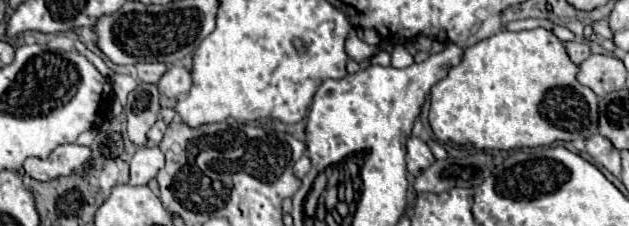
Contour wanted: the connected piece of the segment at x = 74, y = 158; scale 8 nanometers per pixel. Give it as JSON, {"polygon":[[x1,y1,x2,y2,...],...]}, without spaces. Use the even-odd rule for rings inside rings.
{"polygon":[[62,144,44,160,26,158,24,170,28,176,46,182,56,176,68,176,74,172,82,172,88,162,92,162,90,148,78,146,78,144]]}

